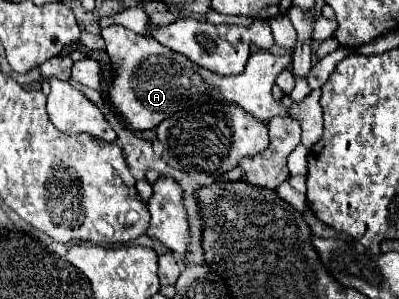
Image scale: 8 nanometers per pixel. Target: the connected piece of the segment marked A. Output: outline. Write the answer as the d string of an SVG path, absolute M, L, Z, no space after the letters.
M119 25L100 29L105 39L105 51L111 59L111 79L107 85L107 103L113 111L121 113L129 125L137 131L155 129L163 119L173 115L175 111L183 111L195 105L195 101L225 101L231 105L239 105L245 113L255 117L261 123L269 123L273 117L289 117L289 109L273 99L271 89L275 77L291 63L289 55L251 55L245 71L239 75L217 75L209 69L197 67L187 57L161 47L149 39L123 39L123 29Z

